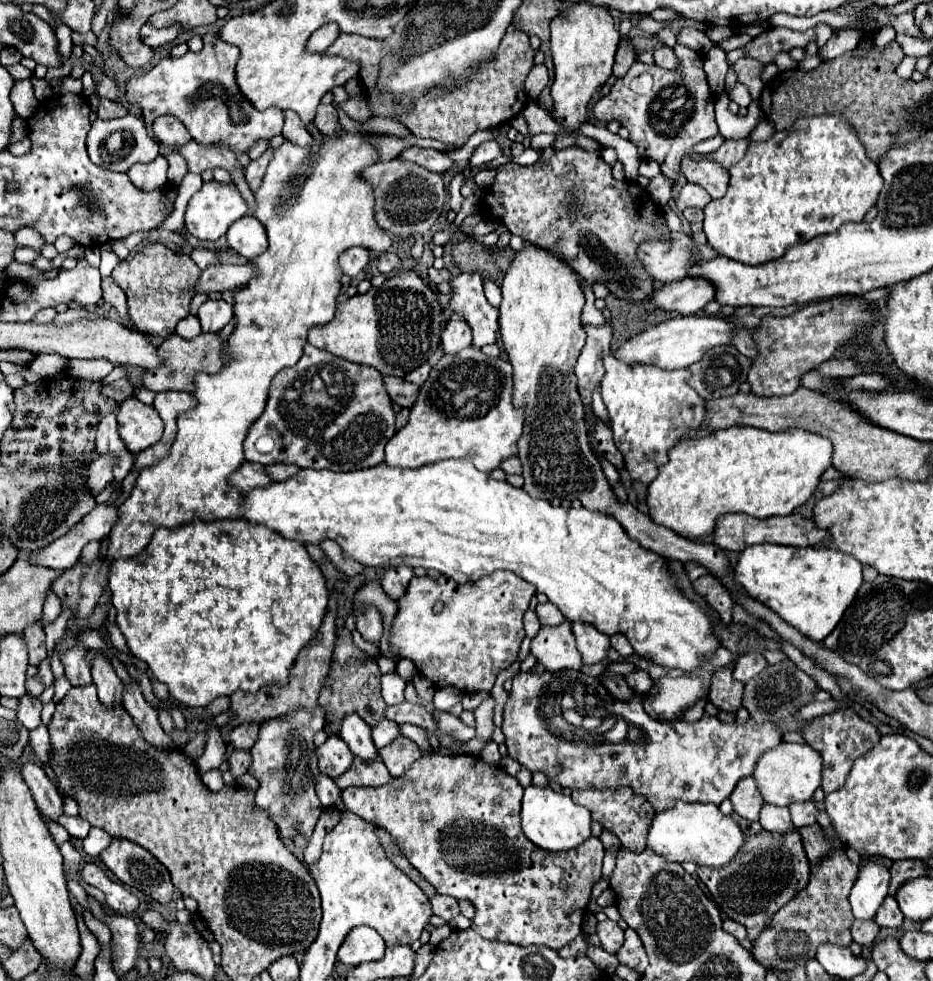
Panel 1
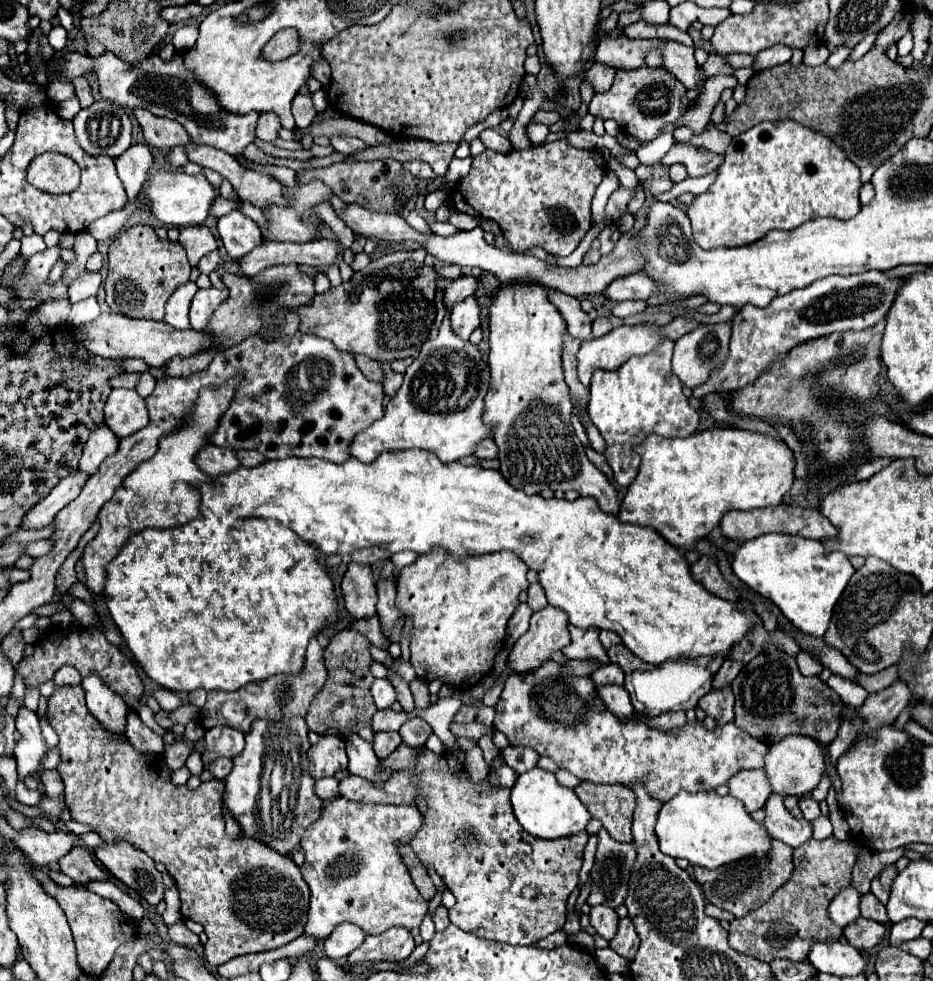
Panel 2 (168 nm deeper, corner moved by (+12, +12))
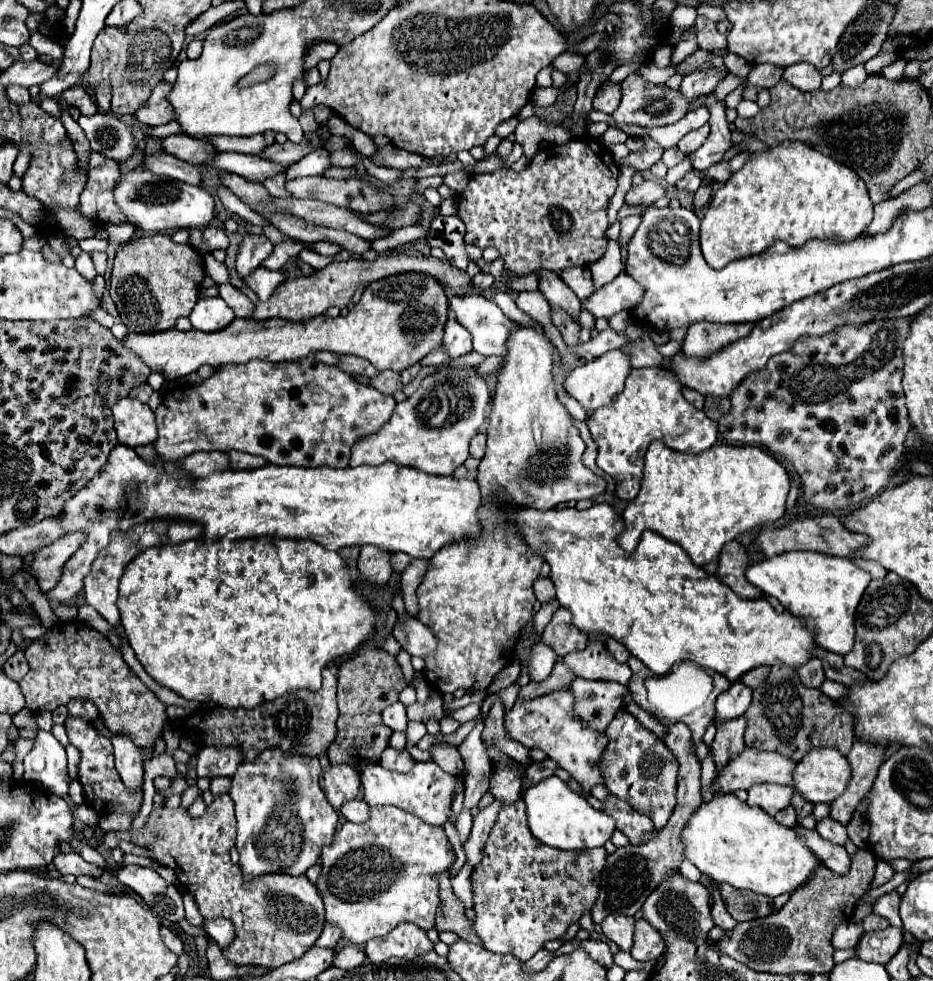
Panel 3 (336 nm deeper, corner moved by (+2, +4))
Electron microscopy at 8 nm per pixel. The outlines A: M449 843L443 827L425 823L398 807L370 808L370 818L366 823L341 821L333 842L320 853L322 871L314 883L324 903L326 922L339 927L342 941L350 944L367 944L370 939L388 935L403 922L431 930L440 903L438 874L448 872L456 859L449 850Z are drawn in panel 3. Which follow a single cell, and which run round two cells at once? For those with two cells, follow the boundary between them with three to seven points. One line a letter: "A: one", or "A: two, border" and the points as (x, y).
A: one

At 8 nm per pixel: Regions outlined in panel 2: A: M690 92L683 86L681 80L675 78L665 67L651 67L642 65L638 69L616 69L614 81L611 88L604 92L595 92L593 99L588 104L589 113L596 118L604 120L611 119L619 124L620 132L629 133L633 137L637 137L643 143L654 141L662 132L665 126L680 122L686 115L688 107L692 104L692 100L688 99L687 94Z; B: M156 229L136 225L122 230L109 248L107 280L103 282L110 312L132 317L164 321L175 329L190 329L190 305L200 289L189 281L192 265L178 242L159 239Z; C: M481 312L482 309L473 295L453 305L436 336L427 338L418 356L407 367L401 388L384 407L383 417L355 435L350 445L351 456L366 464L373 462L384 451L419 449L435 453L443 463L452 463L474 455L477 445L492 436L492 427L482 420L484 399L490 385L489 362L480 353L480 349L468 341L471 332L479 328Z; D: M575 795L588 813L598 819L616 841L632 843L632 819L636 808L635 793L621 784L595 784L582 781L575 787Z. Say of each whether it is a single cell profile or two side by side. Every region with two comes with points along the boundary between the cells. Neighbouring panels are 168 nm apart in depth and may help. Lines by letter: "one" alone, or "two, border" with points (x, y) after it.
A: one
B: two, border (188, 281), (181, 284), (166, 301), (164, 319)
C: two, border (448, 316), (447, 319), (451, 328), (461, 338), (467, 340)
D: one

